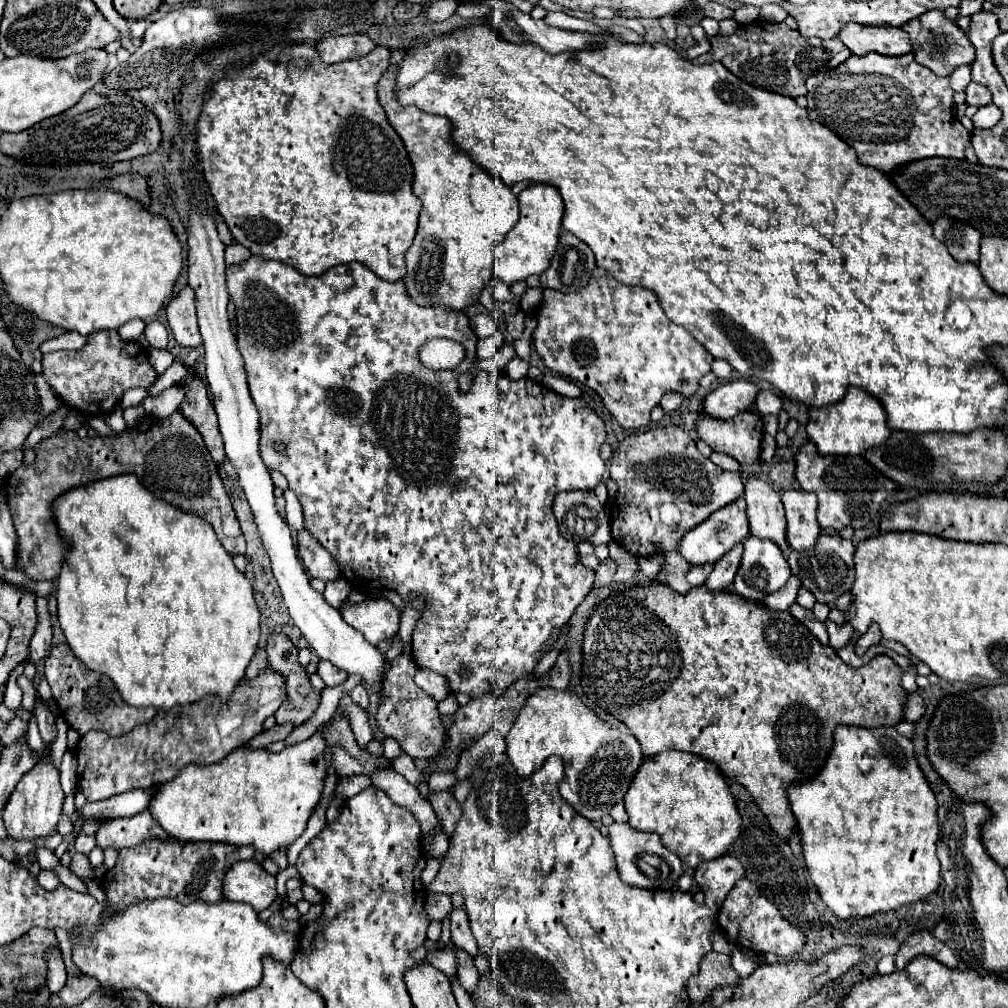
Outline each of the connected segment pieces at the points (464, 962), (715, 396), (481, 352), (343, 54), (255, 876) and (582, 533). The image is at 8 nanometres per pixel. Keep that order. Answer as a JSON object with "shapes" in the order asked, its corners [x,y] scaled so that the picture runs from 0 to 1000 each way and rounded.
{"shapes":[[[[454,940],[454,944],[452,944],[452,950],[454,950],[454,974],[460,978],[462,984],[468,984],[468,980],[474,978],[474,974],[476,974],[476,968],[474,968],[474,964],[472,964],[472,960],[470,960],[470,954],[468,954],[468,950],[466,950],[460,942],[456,942],[456,940]]],[[[728,377],[710,383],[698,397],[696,409],[706,415],[728,415],[730,411],[748,403],[748,393],[752,393],[754,385],[744,377]]],[[[492,329],[486,335],[474,337],[474,355],[488,355],[500,343],[500,331]]],[[[347,34],[347,36],[329,36],[321,38],[313,44],[313,50],[323,63],[335,63],[351,58],[359,58],[369,52],[373,44],[357,34]]],[[[252,853],[234,855],[224,865],[222,891],[230,895],[244,895],[254,905],[260,905],[276,891],[274,873],[270,867],[262,865],[262,861]]],[[[587,486],[558,488],[550,494],[550,512],[554,516],[556,530],[562,536],[583,536],[591,540],[603,540],[605,516]]]]}

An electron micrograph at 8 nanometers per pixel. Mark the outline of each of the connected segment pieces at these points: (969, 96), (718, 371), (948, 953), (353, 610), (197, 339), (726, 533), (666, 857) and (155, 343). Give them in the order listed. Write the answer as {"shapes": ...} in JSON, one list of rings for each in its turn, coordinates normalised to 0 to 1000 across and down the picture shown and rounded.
{"shapes":[[[[962,81],[958,85],[958,103],[966,103],[966,105],[978,105],[984,101],[984,91],[980,87],[976,87],[970,81]]],[[[708,357],[708,361],[706,361],[706,369],[708,369],[712,375],[720,377],[720,375],[726,373],[728,367],[724,365],[724,361],[720,361],[720,357]]],[[[931,935],[931,938],[929,938],[929,946],[927,946],[927,950],[931,952],[931,954],[935,954],[935,956],[938,956],[938,958],[942,958],[942,960],[948,960],[950,958],[950,952],[948,952],[948,948],[946,948],[946,944],[938,938],[938,937],[935,937],[935,935]]],[[[369,593],[353,599],[341,597],[335,605],[339,613],[349,623],[357,625],[367,639],[375,639],[377,635],[389,633],[395,627],[397,605],[393,605],[385,595]]],[[[183,284],[179,292],[169,298],[165,312],[167,312],[167,323],[179,343],[190,345],[200,341],[200,333],[196,327],[194,302],[192,302],[192,288],[188,284]]],[[[734,492],[730,498],[724,502],[718,502],[710,506],[702,516],[692,520],[688,526],[685,526],[677,536],[675,536],[675,550],[685,558],[685,560],[700,560],[700,558],[710,558],[714,556],[722,546],[726,546],[732,538],[736,538],[742,532],[742,516],[740,516],[740,496]]],[[[609,815],[605,819],[605,835],[607,835],[607,843],[611,847],[613,867],[625,879],[667,883],[671,879],[673,871],[679,867],[677,853],[673,849],[669,849],[669,845],[665,845],[655,835],[653,827],[635,825],[635,823],[625,821],[625,817],[613,817],[613,815]]],[[[149,319],[143,327],[143,333],[151,345],[165,345],[167,343],[167,329],[159,319]]]]}

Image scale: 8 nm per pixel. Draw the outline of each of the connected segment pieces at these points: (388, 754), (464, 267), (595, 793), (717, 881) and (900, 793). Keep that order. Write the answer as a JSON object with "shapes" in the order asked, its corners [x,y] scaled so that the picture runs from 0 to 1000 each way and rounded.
{"shapes":[[[[384,732],[380,735],[380,748],[381,751],[389,754],[400,747],[400,744],[396,740],[393,734],[390,732]]],[[[385,65],[385,69],[379,73],[375,81],[375,99],[383,107],[383,115],[389,123],[389,127],[397,133],[397,137],[403,143],[403,149],[407,153],[407,159],[411,163],[411,192],[419,200],[419,214],[415,222],[415,232],[411,236],[411,242],[403,250],[403,264],[405,272],[401,274],[403,290],[407,296],[411,296],[411,302],[421,306],[442,306],[446,310],[460,310],[462,306],[476,300],[476,290],[482,286],[482,282],[488,278],[488,266],[490,266],[490,244],[496,242],[502,234],[502,230],[512,222],[514,218],[514,196],[508,192],[508,188],[490,173],[478,169],[472,165],[462,151],[458,151],[454,145],[450,145],[446,137],[446,119],[440,115],[431,115],[415,109],[413,105],[397,105],[391,99],[391,71],[393,67]]],[[[538,683],[524,692],[502,730],[502,748],[516,772],[538,762],[544,750],[556,750],[562,762],[562,796],[585,815],[597,813],[597,810],[605,808],[605,802],[619,792],[627,770],[639,752],[635,738],[627,728],[593,712],[571,688],[546,683]]],[[[724,847],[700,853],[696,859],[688,863],[688,875],[694,879],[698,889],[720,889],[722,883],[736,869],[738,869],[736,857]]],[[[829,720],[827,742],[815,766],[810,772],[788,776],[782,782],[782,796],[790,812],[802,867],[829,911],[857,911],[887,903],[931,883],[935,871],[929,851],[929,792],[907,754],[905,736],[889,726],[887,720]]]]}

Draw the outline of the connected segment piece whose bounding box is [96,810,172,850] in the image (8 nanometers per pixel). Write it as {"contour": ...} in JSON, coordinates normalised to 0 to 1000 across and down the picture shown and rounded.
{"contour":[[[143,804],[129,812],[113,812],[99,819],[95,827],[95,837],[99,841],[131,841],[145,833],[171,833],[165,823],[153,813],[149,804]]]}

